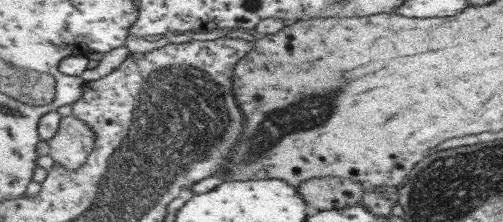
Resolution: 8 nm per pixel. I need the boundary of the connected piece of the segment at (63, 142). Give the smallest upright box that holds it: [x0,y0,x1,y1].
[48,115,96,171]

